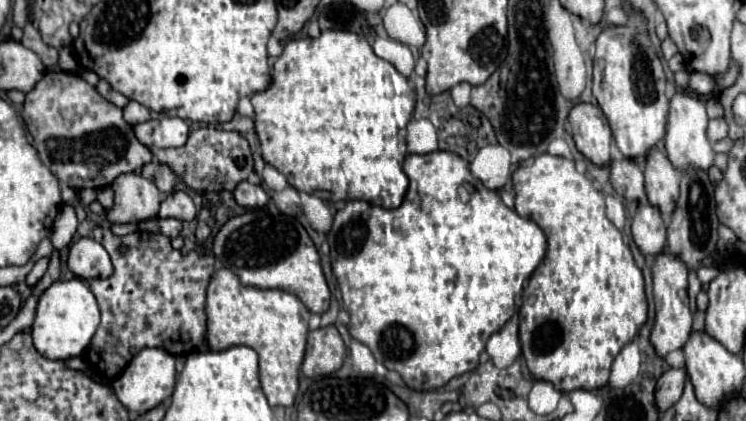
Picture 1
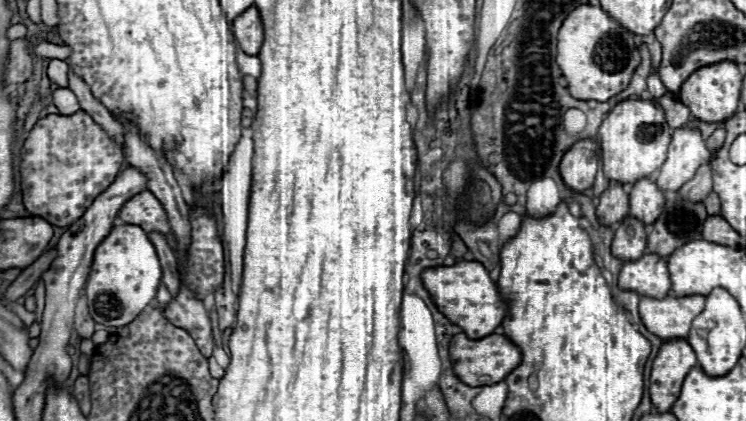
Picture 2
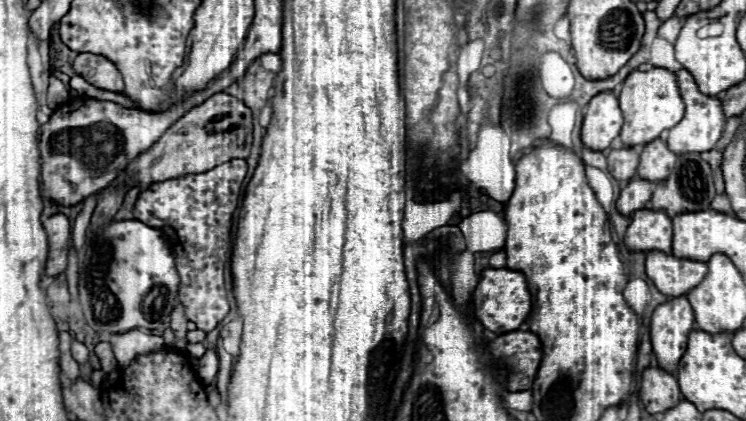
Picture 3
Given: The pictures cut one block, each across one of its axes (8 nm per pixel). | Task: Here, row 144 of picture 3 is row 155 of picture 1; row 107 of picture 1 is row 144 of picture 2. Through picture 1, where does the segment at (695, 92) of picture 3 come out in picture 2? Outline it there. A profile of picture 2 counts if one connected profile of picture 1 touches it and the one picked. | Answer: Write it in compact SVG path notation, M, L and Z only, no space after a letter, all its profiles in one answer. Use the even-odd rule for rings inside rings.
M678 128L672 136L666 162L656 172L656 184L662 192L678 192L700 168L710 160L712 152L706 150L706 144L698 130Z

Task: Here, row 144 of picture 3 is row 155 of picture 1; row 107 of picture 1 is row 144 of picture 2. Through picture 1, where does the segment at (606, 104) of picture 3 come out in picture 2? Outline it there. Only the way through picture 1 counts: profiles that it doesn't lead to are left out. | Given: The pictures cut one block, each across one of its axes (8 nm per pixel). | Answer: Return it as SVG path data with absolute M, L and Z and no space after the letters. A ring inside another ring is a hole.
M578 140L560 162L560 176L574 194L586 194L592 188L598 170L600 146L594 140Z

